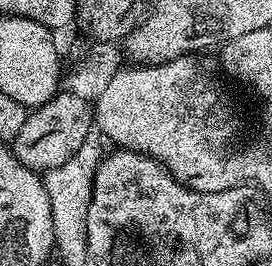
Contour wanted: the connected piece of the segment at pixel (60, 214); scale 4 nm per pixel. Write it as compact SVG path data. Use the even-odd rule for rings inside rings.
M94 123L88 130L87 137L71 158L61 166L56 166L43 175L45 189L48 193L49 206L52 207L53 236L62 236L62 244L55 248L83 248L87 250L87 242L82 240L82 208L91 205L92 182L94 169L106 152L106 139L102 128Z

